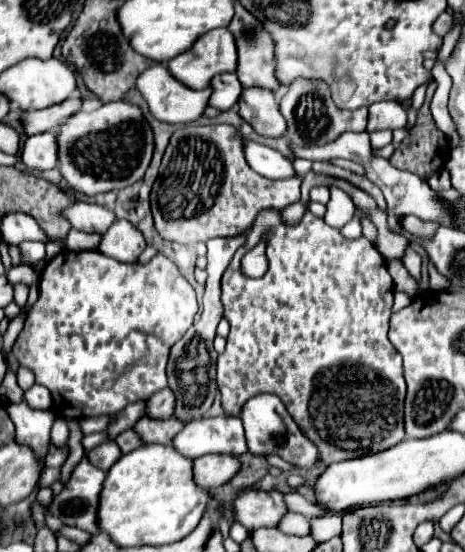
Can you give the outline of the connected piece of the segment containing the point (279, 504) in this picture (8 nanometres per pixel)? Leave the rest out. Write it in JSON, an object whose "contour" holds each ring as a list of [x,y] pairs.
{"contour":[[[247,490],[235,500],[235,516],[249,532],[257,528],[277,528],[287,512],[289,508],[279,490]]]}

